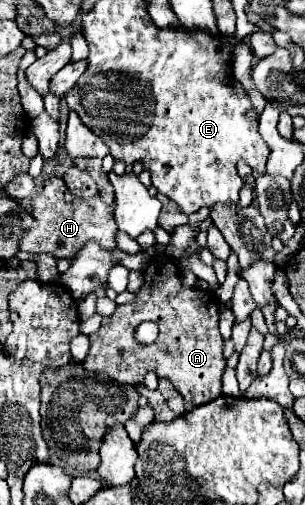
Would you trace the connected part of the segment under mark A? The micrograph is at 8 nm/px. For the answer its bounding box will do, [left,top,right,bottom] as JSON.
[82,254,226,412]

